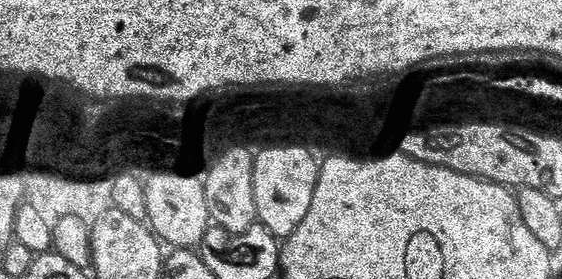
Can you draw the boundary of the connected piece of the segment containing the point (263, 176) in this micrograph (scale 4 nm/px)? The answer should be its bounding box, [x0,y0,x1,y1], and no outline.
[254,147,320,241]

